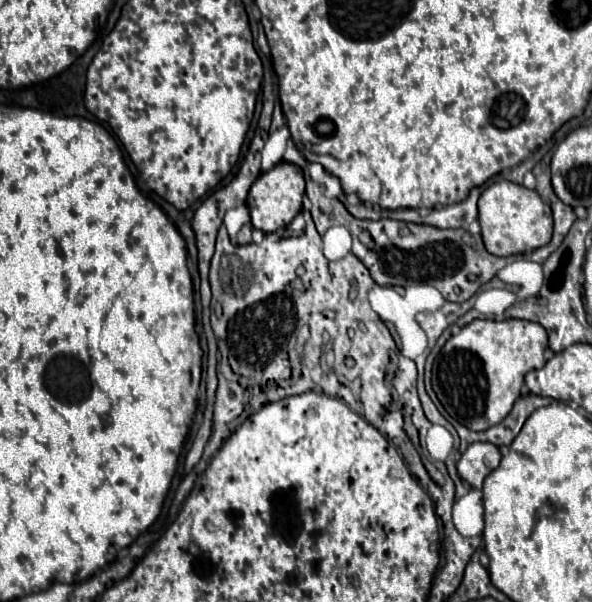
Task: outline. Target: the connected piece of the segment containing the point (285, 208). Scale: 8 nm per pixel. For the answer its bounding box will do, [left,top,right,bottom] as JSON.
[247,161,305,233]

